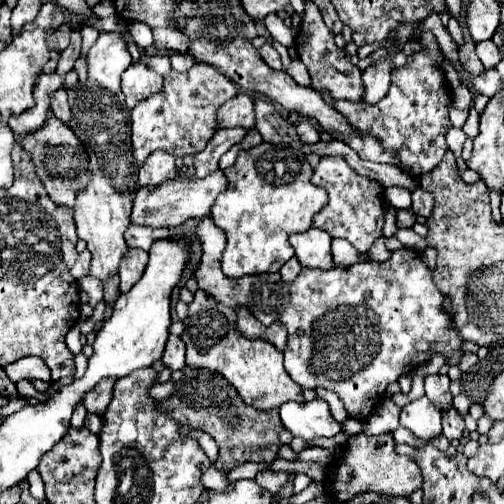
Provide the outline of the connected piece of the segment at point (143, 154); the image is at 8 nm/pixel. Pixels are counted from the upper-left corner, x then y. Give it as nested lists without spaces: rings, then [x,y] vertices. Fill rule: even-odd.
[[[194,64],[188,72],[172,70],[168,74],[168,86],[164,86],[162,92],[150,96],[148,100],[136,104],[132,110],[132,154],[136,166],[142,166],[146,158],[156,150],[164,150],[174,158],[202,152],[208,140],[220,128],[216,118],[220,104],[234,98],[236,94],[236,84],[232,84],[232,80],[228,80],[220,70],[212,66]]]

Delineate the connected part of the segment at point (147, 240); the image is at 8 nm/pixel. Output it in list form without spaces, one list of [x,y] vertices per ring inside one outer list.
[[[132,224],[132,226],[128,226],[124,236],[126,236],[126,244],[130,248],[150,250],[152,242],[160,240],[160,238],[168,238],[170,230],[166,230],[166,228],[140,228],[140,226]]]

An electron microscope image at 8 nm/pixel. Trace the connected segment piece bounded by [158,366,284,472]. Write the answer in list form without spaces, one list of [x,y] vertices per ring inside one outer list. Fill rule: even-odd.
[[[186,366],[184,378],[176,384],[176,390],[170,398],[158,402],[158,410],[180,420],[180,424],[194,430],[210,434],[218,444],[218,458],[214,466],[220,472],[230,472],[234,466],[244,462],[274,462],[282,446],[278,434],[284,430],[280,420],[279,408],[260,412],[240,398],[236,388],[216,372],[208,368],[190,368]]]

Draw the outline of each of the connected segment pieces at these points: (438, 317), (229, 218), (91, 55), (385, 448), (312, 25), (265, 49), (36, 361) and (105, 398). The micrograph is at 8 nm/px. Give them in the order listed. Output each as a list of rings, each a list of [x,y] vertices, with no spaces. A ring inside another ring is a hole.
[[[412,248],[394,250],[386,262],[358,262],[350,268],[334,266],[332,270],[302,268],[290,288],[292,304],[280,314],[288,330],[284,370],[300,388],[326,388],[336,392],[350,418],[366,420],[382,400],[386,386],[396,382],[402,372],[418,366],[418,360],[430,360],[442,354],[448,364],[458,364],[464,356],[464,338],[456,332],[454,320],[442,306],[444,298],[432,282],[432,270]]]
[[[262,142],[250,150],[240,150],[234,166],[226,168],[224,176],[228,180],[226,192],[220,194],[212,206],[212,220],[226,234],[226,250],[222,256],[224,274],[228,278],[242,278],[248,274],[278,272],[294,256],[294,248],[290,246],[288,236],[308,230],[314,214],[318,214],[328,202],[326,192],[310,182],[312,166],[308,166],[300,150]]]
[[[100,32],[96,44],[88,52],[88,76],[106,92],[120,92],[120,76],[132,64],[128,44],[120,34]]]
[[[356,434],[350,438],[348,446],[340,450],[336,464],[332,468],[332,496],[338,502],[348,502],[362,492],[378,492],[386,496],[410,496],[414,490],[422,488],[422,472],[414,460],[408,456],[398,456],[394,452],[396,442],[390,434],[364,436]]]
[[[306,2],[306,14],[302,16],[302,30],[296,40],[296,50],[298,50],[298,58],[304,62],[304,66],[310,72],[310,80],[312,80],[310,86],[314,90],[326,90],[336,100],[340,98],[360,100],[360,96],[364,94],[364,88],[360,88],[360,80],[362,80],[360,70],[350,62],[350,56],[334,44],[332,32],[320,20],[320,10],[310,2]]]
[[[264,44],[260,50],[258,50],[258,54],[260,54],[260,58],[270,66],[270,68],[274,68],[274,70],[282,70],[282,62],[280,62],[280,54],[274,50],[274,46],[272,44]]]
[[[26,356],[14,364],[8,364],[4,372],[12,382],[18,382],[22,378],[38,378],[44,382],[50,380],[50,368],[44,364],[42,358],[36,356]]]
[[[100,380],[100,384],[96,384],[86,396],[84,396],[84,406],[88,412],[92,414],[102,414],[104,408],[108,408],[110,400],[112,400],[112,390],[114,390],[114,382],[116,380]]]

